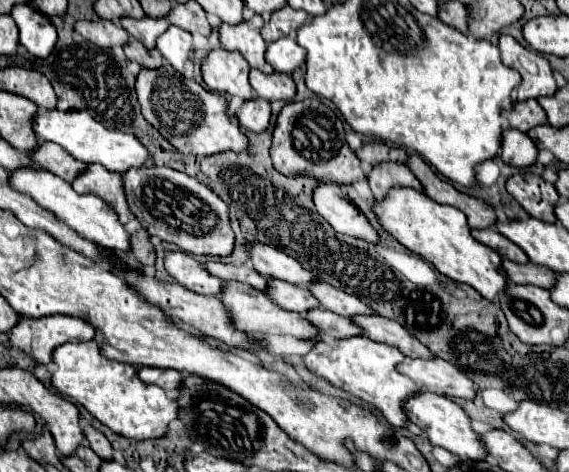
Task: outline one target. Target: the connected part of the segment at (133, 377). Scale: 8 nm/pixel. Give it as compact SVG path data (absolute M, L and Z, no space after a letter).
M95 341L65 343L53 351L53 363L57 369L53 373L53 387L67 397L79 401L93 417L97 417L111 431L129 439L159 439L169 431L169 423L177 419L179 405L177 397L163 391L157 385L143 383L137 377L137 367L129 363L119 363L101 355Z

